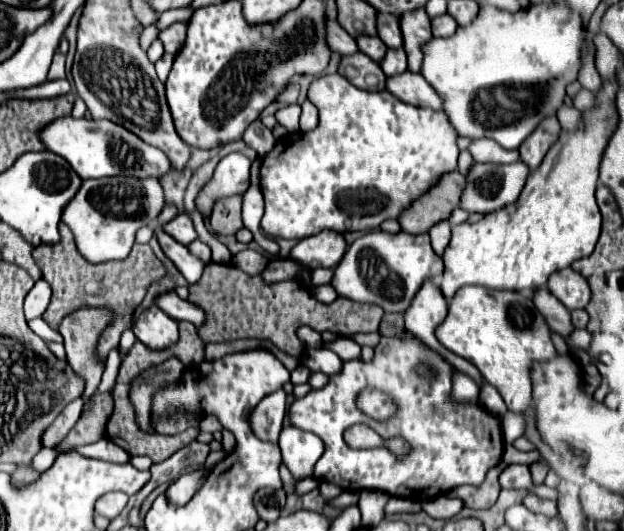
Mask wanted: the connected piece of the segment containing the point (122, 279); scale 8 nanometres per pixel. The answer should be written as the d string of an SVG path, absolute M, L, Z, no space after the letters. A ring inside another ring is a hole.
M65 223L59 225L61 237L63 237L63 301L51 303L49 309L45 311L45 321L51 327L57 327L59 321L73 313L75 309L81 307L109 307L111 311L115 311L115 315L119 319L113 321L113 325L109 329L105 329L105 333L101 335L103 347L97 347L99 355L107 355L113 347L119 345L119 337L121 331L125 327L131 327L131 317L135 307L143 301L149 285L153 281L159 281L161 277L165 277L167 269L165 265L155 257L153 249L149 245L135 245L129 259L125 261L107 261L107 263L89 263L77 249L73 243L73 233L69 231L69 227L65 227Z

